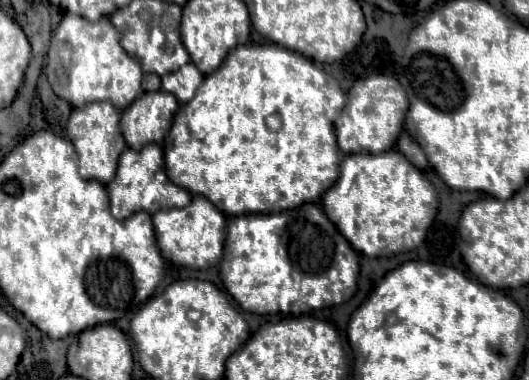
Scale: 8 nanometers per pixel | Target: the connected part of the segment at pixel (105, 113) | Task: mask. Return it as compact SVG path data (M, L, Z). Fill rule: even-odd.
M99 101L81 109L73 109L67 125L67 135L73 141L75 151L79 155L81 177L109 183L115 177L119 155L125 149L125 141L119 129L119 111L109 101Z

